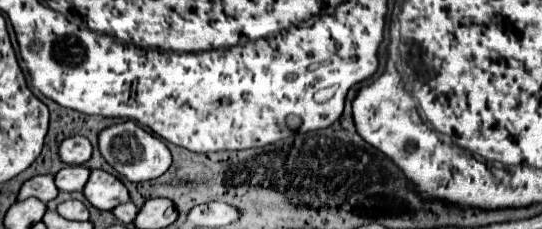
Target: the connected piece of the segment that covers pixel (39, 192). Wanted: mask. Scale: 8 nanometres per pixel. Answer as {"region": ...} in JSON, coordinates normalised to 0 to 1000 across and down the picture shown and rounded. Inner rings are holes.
{"region":[[[83,760],[83,769],[65,769],[65,777],[50,786],[39,812],[39,838],[35,838],[31,873],[50,873],[50,865],[65,856],[76,882],[90,882],[90,873],[105,865],[105,847],[109,847],[109,821],[101,812],[101,769]]]}

